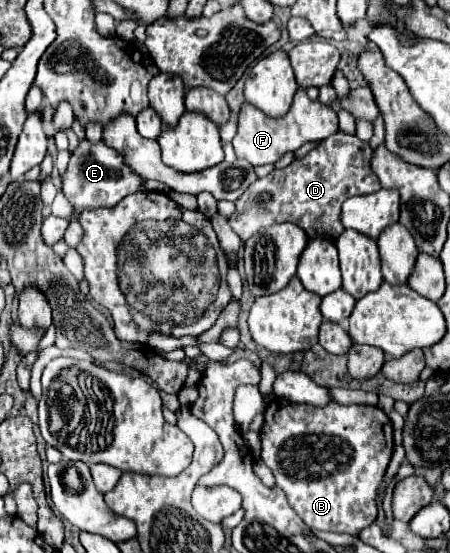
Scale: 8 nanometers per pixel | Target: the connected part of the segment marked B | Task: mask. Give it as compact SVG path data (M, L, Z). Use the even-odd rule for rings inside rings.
M274 398L264 412L262 460L272 470L276 486L284 490L288 504L296 514L312 528L326 532L358 534L362 528L376 520L376 490L384 478L388 462L392 458L392 422L376 406L344 406L328 404L326 408L314 408L308 404L296 404L286 398Z

